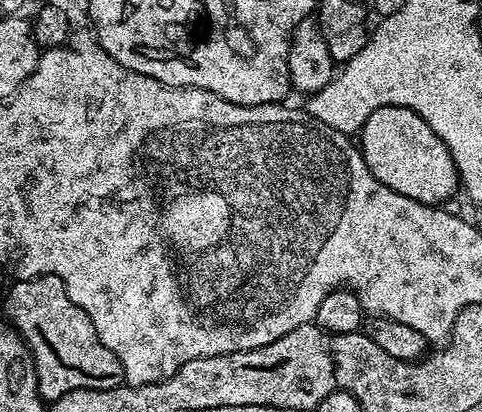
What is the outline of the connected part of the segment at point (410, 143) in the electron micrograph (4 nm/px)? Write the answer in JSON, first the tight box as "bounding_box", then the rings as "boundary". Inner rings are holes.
{"bounding_box":[359,105,460,206],"boundary":[[[388,105],[373,111],[359,131],[359,148],[368,169],[381,183],[409,199],[415,199],[416,202],[440,206],[454,197],[459,189],[460,177],[446,145],[431,131],[427,123],[423,122],[422,117],[410,108]]]}

